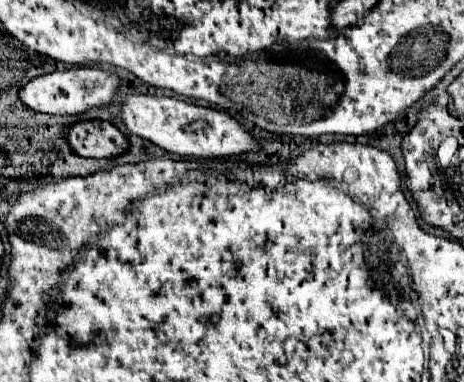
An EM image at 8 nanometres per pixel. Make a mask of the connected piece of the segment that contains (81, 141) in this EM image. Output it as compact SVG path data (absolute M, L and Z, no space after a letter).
M88 119L76 121L66 127L66 141L74 153L80 157L112 159L126 151L128 139L108 121Z

